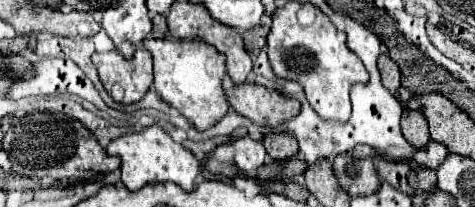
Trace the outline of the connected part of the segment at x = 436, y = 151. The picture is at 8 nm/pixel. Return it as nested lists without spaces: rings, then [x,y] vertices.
[[[429,140],[429,144],[427,146],[423,146],[423,148],[419,148],[419,150],[415,150],[415,154],[413,154],[413,162],[417,162],[419,166],[425,166],[425,168],[437,168],[443,160],[445,160],[445,156],[447,156],[449,152],[447,152],[447,148],[443,146],[443,144],[439,144],[439,142],[433,142],[433,140]]]

